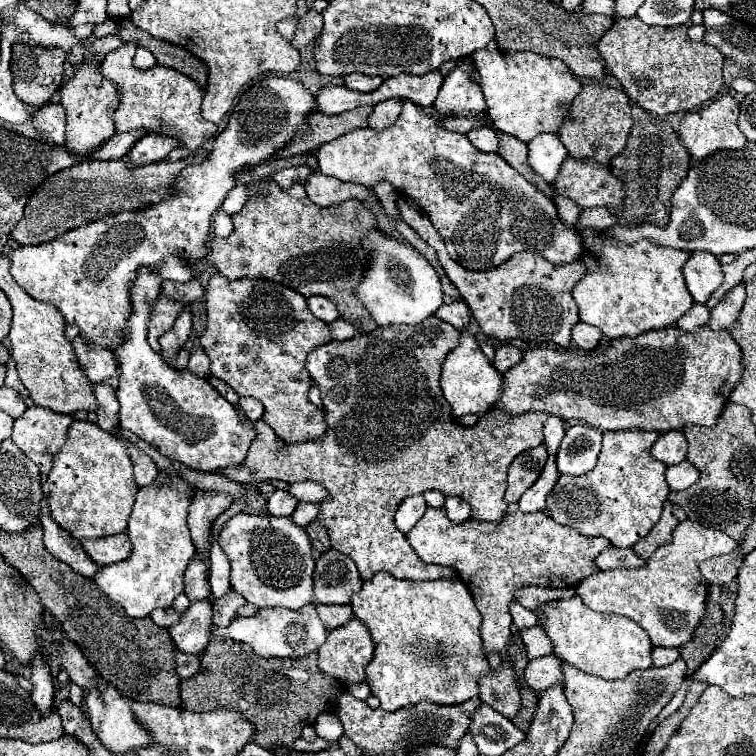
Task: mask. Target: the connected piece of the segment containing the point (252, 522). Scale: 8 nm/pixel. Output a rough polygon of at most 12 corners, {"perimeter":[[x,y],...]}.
{"perimeter":[[291,517],[229,519],[231,587],[255,607],[313,603],[313,545]]}

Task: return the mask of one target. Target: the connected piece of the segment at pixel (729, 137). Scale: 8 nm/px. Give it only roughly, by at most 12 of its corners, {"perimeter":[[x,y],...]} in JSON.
{"perimeter":[[723,95],[685,113],[677,135],[691,161],[743,149],[739,103]]}

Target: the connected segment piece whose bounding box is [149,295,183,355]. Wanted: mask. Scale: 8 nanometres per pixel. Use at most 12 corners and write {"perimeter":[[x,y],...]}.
{"perimeter":[[157,297],[149,323],[149,345],[159,351],[157,339],[173,327],[183,303]]}

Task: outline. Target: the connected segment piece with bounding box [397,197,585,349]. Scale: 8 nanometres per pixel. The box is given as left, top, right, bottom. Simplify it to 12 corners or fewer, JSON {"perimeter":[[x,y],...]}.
{"perimeter":[[407,197],[403,221],[437,251],[489,339],[569,347],[585,263],[521,251],[495,269],[449,257]]}

